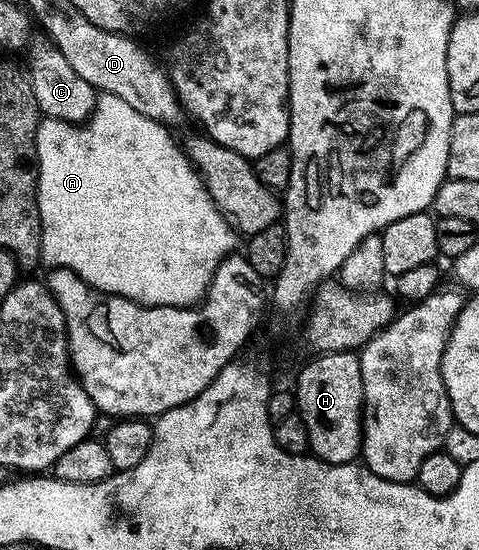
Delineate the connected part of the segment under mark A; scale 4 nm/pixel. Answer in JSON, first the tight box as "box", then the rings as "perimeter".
{"box":[36,93,238,307],"perimeter":[[[100,93],[97,96],[96,106],[83,123],[59,121],[53,117],[44,117],[41,120],[36,132],[36,163],[38,166],[36,198],[40,208],[40,220],[44,222],[40,255],[45,262],[49,261],[49,266],[78,267],[80,275],[96,289],[102,289],[105,293],[116,293],[119,297],[128,297],[131,301],[138,302],[139,305],[192,307],[209,292],[209,286],[216,276],[217,269],[235,250],[232,248],[236,245],[238,233],[215,199],[212,198],[203,176],[192,164],[187,152],[168,133],[171,132],[168,132],[159,122],[134,111],[134,107],[130,107],[130,103],[126,103],[126,99],[118,99],[118,95],[109,93]]]}

